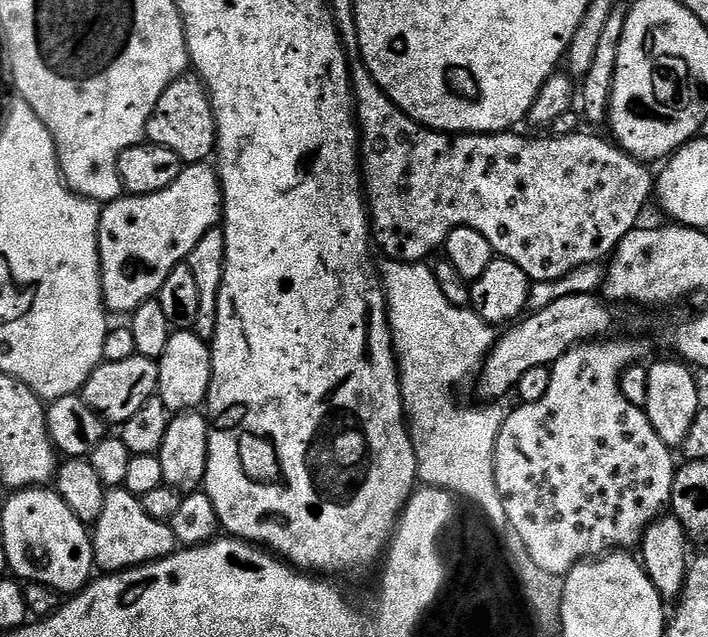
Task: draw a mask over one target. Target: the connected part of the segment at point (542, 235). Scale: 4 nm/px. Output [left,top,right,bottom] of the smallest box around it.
[350,62,654,282]

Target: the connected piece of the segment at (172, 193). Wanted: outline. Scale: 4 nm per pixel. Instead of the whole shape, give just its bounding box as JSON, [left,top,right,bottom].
[100,163,224,314]

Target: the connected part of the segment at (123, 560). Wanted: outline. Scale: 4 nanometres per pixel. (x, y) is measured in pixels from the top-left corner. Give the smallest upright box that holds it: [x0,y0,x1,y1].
[90,486,178,574]

